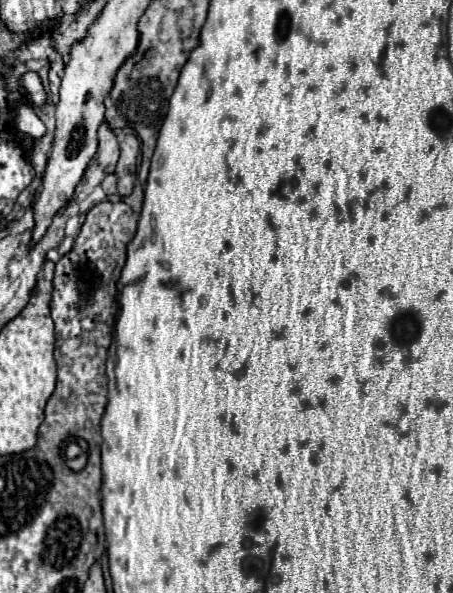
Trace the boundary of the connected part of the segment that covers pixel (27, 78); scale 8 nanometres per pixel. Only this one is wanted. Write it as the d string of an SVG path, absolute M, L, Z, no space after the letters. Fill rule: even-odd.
M25 73L21 77L21 89L31 103L41 105L45 101L45 91L43 91L43 85L41 85L41 79L37 73Z

